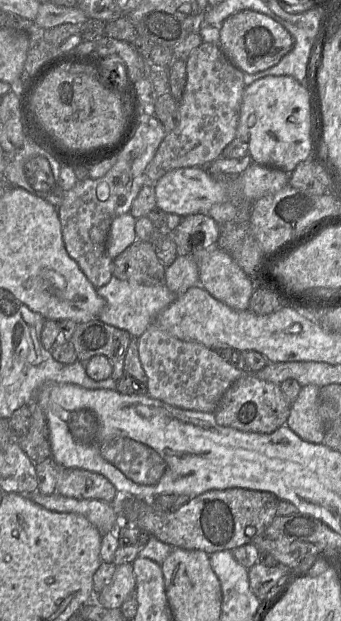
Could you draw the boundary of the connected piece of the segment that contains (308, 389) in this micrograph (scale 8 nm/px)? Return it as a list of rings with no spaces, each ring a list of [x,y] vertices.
[[[303,386],[291,404],[286,423],[304,441],[321,444],[325,437],[324,417],[321,414],[320,387]]]

